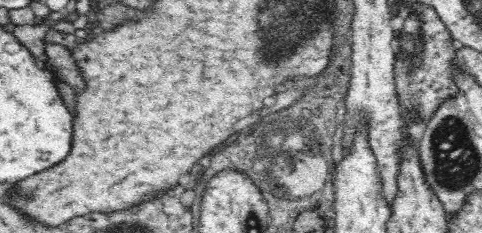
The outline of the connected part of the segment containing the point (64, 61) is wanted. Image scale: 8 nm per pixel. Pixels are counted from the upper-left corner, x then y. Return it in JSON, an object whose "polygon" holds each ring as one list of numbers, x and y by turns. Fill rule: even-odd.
{"polygon":[[46,43,44,54,49,57,49,71,52,72,52,81,64,80,76,93,86,89,85,81,73,60,71,51,60,44]]}

